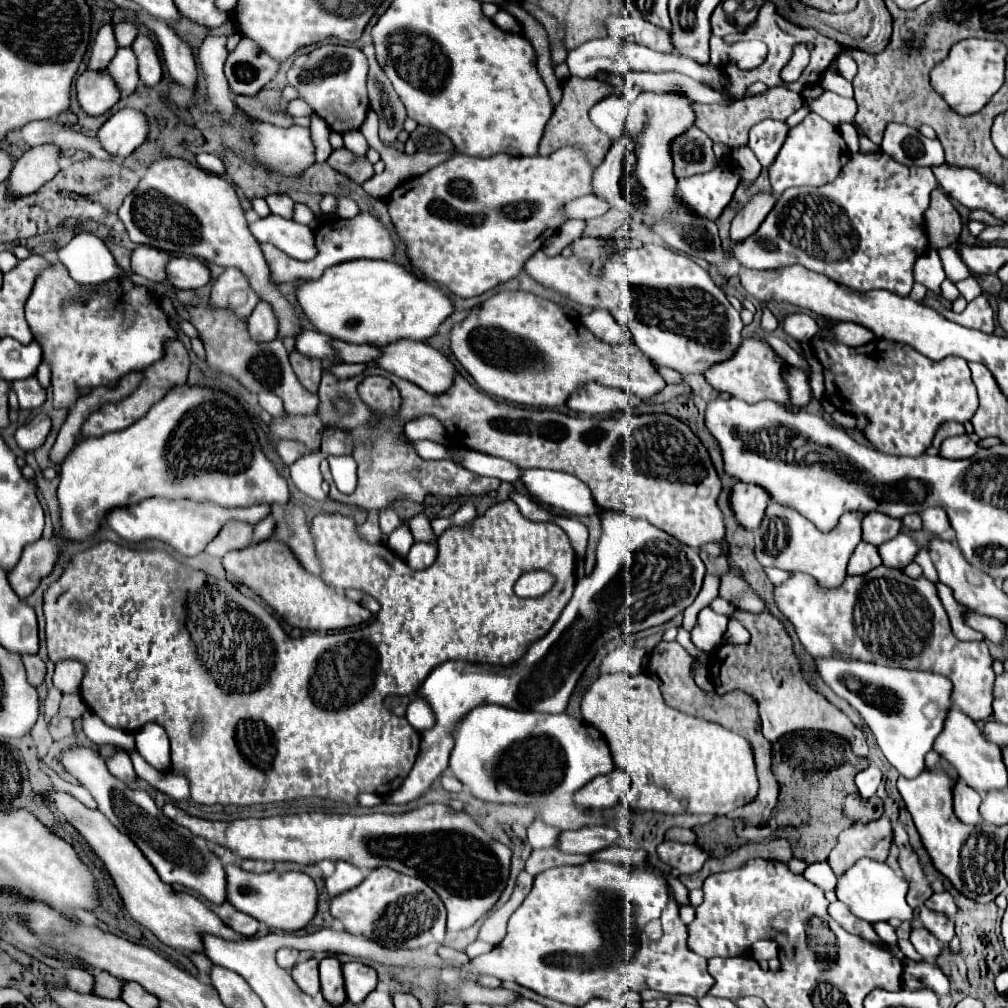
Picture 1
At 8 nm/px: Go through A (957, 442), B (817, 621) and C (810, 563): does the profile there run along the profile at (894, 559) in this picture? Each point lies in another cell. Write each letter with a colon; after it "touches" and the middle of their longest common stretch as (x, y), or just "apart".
A: apart
B: touches (892, 567)
C: apart

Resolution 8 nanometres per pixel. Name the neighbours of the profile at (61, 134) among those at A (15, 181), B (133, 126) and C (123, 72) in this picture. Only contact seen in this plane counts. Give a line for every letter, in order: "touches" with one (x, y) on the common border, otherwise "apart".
A: touches (47, 144)
B: touches (102, 147)
C: apart

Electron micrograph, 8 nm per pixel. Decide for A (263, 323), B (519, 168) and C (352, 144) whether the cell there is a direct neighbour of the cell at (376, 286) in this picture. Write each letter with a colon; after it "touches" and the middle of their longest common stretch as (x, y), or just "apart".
A: apart
B: touches (429, 281)
C: apart

